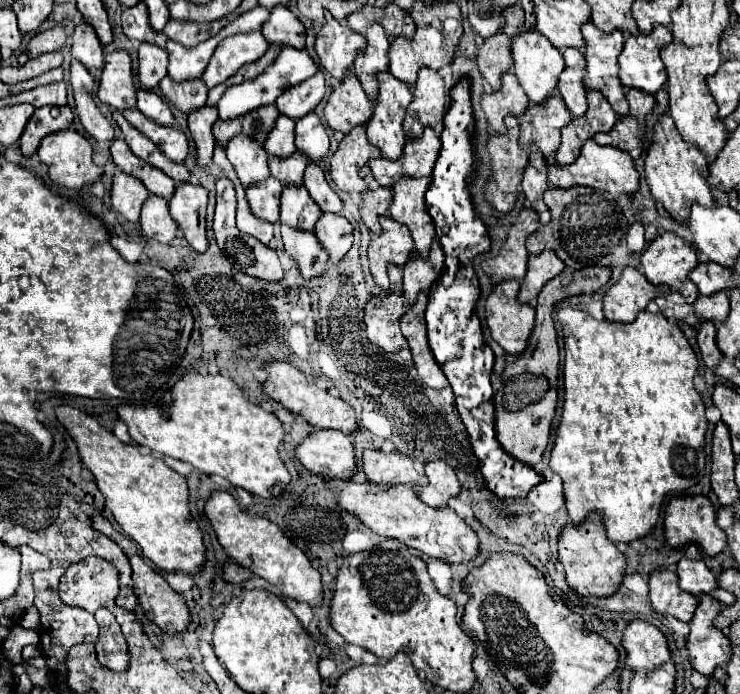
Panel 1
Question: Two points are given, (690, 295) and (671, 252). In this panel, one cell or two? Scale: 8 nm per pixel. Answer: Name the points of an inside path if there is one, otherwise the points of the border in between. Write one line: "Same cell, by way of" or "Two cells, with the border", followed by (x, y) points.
Same cell, by way of (675, 283)

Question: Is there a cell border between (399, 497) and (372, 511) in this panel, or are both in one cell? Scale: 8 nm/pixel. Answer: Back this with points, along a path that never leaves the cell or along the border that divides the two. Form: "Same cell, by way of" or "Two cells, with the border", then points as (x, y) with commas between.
Same cell, by way of (388, 510)

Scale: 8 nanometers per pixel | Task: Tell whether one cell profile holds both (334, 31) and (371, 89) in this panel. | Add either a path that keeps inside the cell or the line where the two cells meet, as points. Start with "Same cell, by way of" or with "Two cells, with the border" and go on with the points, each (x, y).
Two cells, with the border (351, 69), (354, 60), (356, 60), (357, 53), (359, 51), (363, 51), (366, 47), (366, 39), (364, 34)

